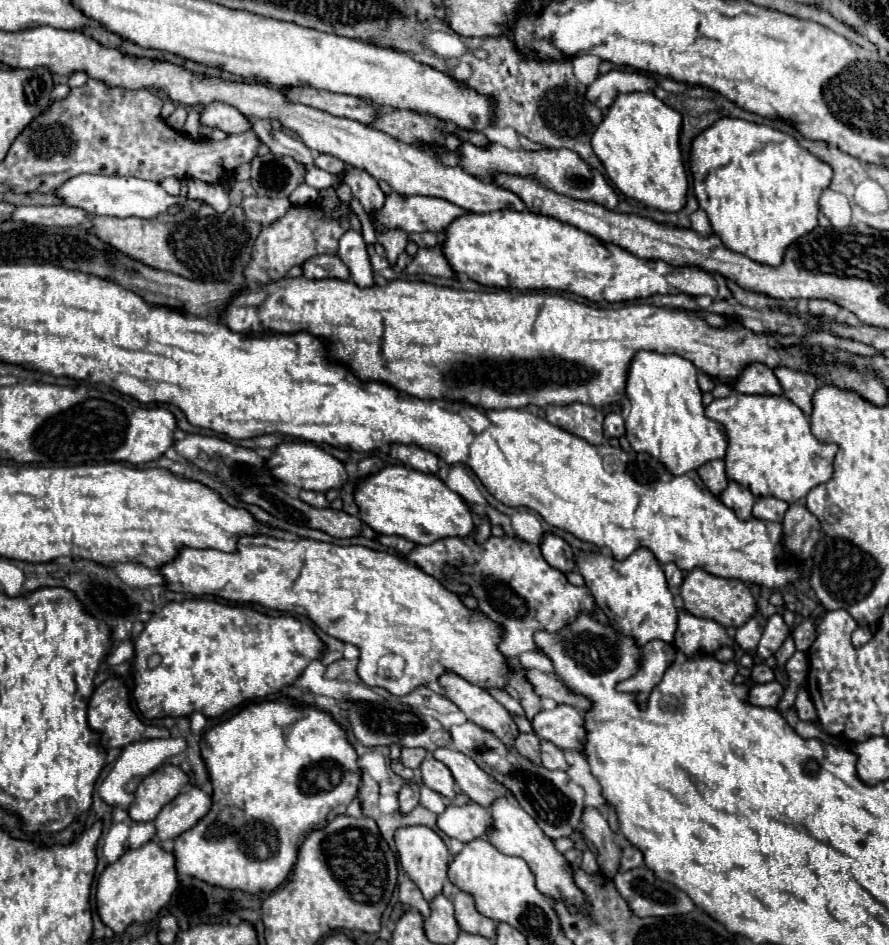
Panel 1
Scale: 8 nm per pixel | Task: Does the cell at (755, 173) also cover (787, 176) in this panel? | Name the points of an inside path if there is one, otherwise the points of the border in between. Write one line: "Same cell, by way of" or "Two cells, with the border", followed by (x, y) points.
Same cell, by way of (763, 181)

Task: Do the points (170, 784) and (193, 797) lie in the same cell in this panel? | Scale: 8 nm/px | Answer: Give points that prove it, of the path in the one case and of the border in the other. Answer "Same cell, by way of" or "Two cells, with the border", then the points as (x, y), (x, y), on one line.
Two cells, with the border (152, 822), (160, 815), (162, 808), (166, 804), (172, 803), (172, 800), (175, 800), (176, 796), (179, 796), (180, 792), (191, 783)

